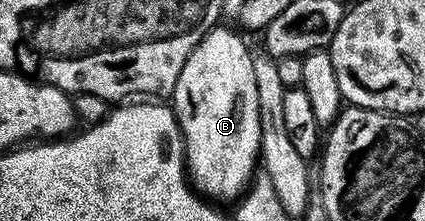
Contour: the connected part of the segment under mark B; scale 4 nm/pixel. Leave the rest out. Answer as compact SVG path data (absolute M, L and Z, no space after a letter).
M223 27L209 29L203 41L194 47L190 59L186 59L186 67L182 67L182 75L178 75L178 83L170 98L172 112L180 124L180 134L184 136L184 164L188 180L201 197L216 203L232 203L242 198L258 172L258 162L262 157L260 104L258 87L254 83L252 55L253 50L248 49L247 43L234 30Z

